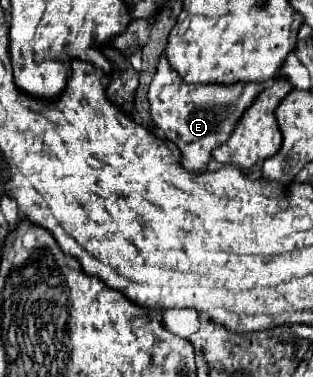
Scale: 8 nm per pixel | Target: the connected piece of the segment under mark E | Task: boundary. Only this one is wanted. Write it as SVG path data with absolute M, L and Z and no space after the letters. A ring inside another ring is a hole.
M162 55L158 73L150 85L148 101L150 101L150 115L158 129L164 131L168 141L174 141L180 149L180 163L188 171L204 171L212 149L226 143L230 133L234 131L236 123L242 119L244 111L252 105L252 101L260 95L266 87L262 85L192 85L186 83L174 69L168 65L168 59Z

